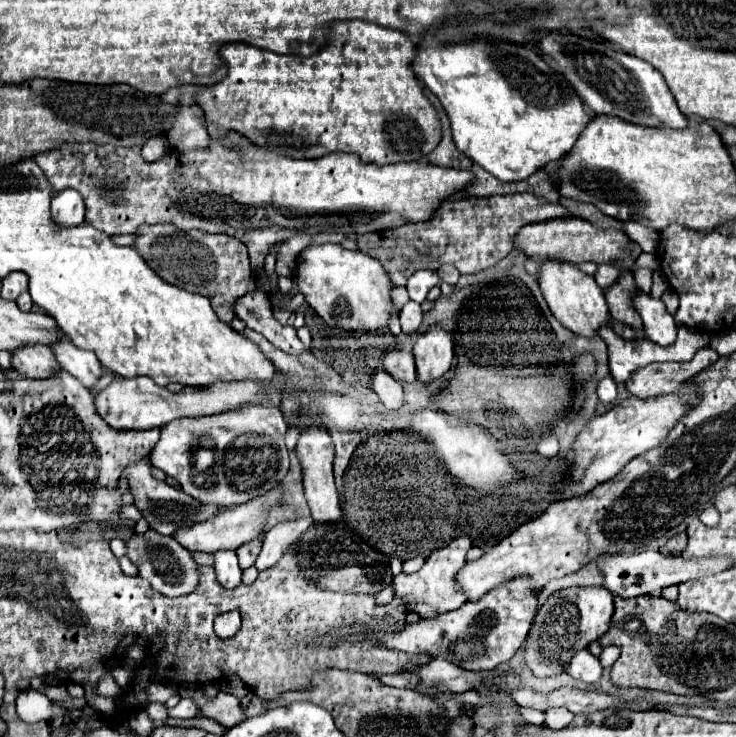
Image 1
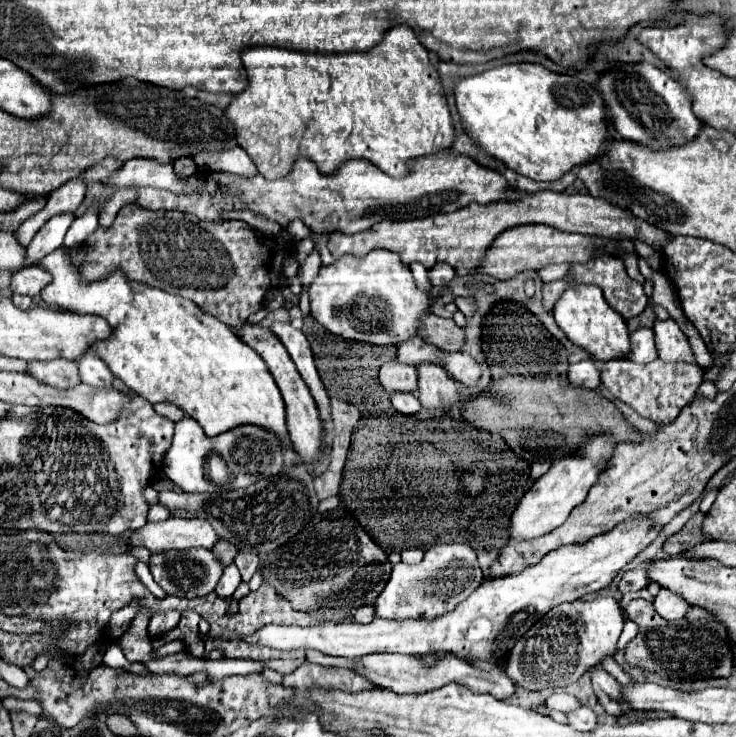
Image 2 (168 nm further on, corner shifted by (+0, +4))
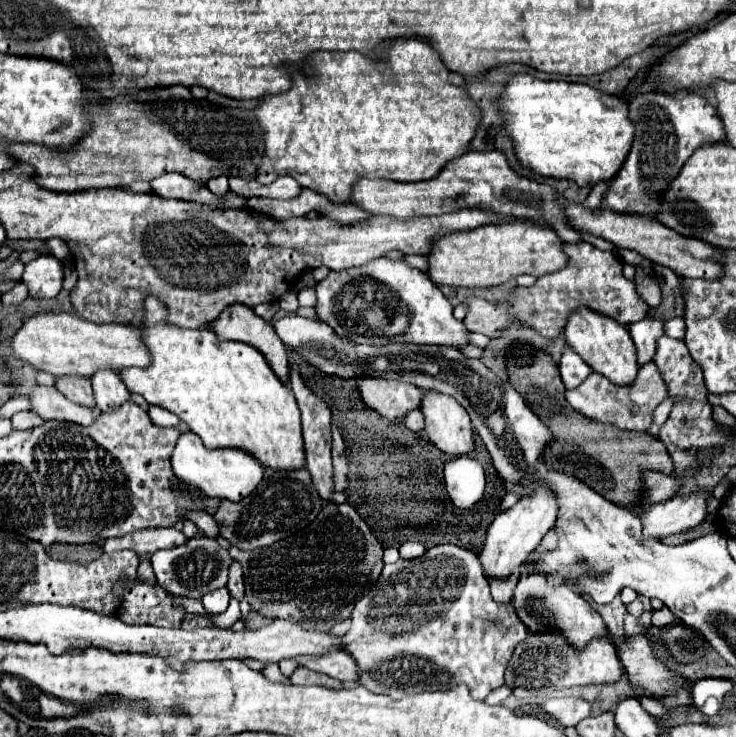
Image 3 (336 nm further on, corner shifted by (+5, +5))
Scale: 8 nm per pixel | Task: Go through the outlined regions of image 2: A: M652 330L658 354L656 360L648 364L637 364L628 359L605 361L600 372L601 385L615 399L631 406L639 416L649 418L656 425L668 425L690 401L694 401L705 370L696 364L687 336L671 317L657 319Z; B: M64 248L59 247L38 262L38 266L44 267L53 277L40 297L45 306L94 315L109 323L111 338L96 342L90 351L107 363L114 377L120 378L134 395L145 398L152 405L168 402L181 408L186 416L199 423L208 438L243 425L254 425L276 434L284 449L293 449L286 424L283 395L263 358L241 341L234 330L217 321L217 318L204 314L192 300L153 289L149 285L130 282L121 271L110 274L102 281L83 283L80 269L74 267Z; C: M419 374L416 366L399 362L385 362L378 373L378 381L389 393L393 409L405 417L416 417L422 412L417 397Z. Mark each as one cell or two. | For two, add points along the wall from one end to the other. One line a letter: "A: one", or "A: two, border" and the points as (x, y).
A: two, border (657, 357), (665, 361), (695, 363)
B: one
C: two, border (389, 394), (394, 392), (413, 392), (416, 394)

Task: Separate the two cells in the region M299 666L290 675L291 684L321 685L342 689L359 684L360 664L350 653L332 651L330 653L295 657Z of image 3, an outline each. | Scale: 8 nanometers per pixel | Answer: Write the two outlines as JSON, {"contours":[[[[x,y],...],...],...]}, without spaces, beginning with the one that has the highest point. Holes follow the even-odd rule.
{"contours":[[[[332,651],[330,653],[295,657],[299,666],[325,673],[329,677],[343,681],[346,687],[359,684],[361,677],[360,664],[357,664],[350,653]]],[[[298,666],[297,669],[294,670],[294,673],[290,675],[289,680],[291,681],[291,684],[299,685],[321,685],[333,689],[342,689],[346,687],[343,681],[329,677],[328,675],[325,675],[325,673],[313,671],[312,669],[301,666]]]]}

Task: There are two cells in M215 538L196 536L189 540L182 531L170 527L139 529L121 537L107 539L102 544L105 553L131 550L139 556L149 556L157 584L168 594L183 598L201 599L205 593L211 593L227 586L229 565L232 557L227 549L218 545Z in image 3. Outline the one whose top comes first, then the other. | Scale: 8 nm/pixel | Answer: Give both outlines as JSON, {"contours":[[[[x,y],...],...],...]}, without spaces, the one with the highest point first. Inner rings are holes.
{"contours":[[[[170,526],[139,529],[121,537],[107,539],[102,546],[105,553],[112,554],[116,551],[131,550],[138,553],[139,556],[145,557],[152,556],[156,551],[184,545],[187,541],[189,539],[182,531]]],[[[198,535],[184,545],[156,551],[149,560],[157,584],[170,595],[193,599],[201,599],[205,593],[227,586],[229,565],[233,559],[228,550],[218,544],[215,538]]]]}

